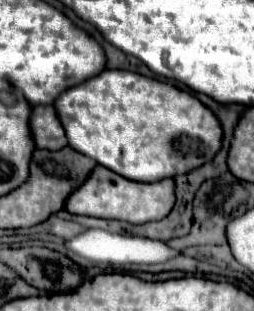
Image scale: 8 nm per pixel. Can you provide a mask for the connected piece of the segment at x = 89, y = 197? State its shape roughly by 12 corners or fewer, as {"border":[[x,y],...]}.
{"border":[[97,167],[65,209],[147,223],[175,203],[173,179],[139,183]]}

